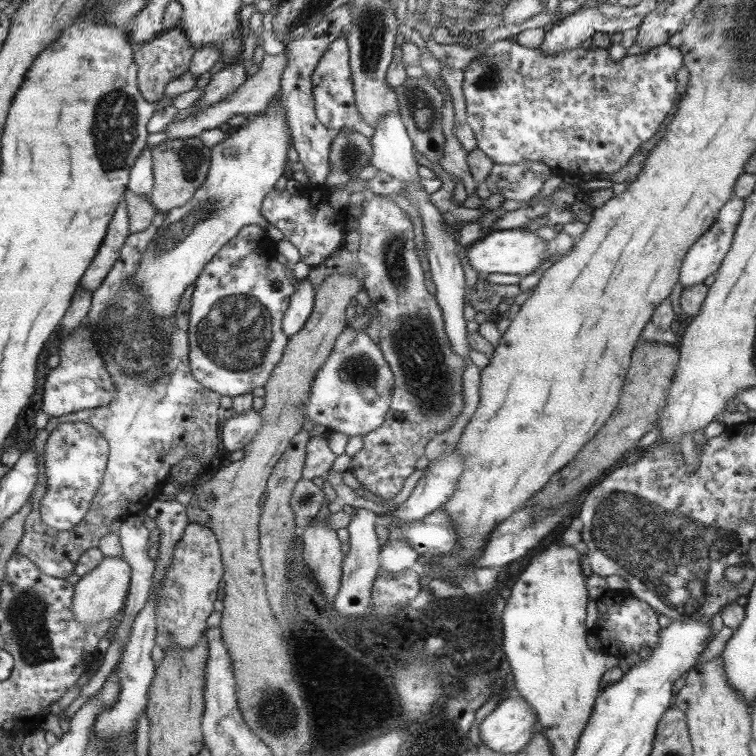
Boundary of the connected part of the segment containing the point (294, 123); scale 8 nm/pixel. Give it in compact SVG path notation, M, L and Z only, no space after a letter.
M347 4L330 12L311 30L308 30L299 40L286 45L287 66L281 75L280 101L286 111L289 131L294 140L294 148L298 151L299 161L304 164L304 172L308 176L309 184L325 185L329 170L329 151L333 142L333 132L326 128L315 113L315 100L313 97L312 74L318 62L326 53L328 46L334 40L348 35L351 28L350 12Z

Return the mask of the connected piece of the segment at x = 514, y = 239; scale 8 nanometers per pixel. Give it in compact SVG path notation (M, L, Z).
M527 228L492 231L467 247L470 266L483 276L488 274L532 274L544 255L548 242Z

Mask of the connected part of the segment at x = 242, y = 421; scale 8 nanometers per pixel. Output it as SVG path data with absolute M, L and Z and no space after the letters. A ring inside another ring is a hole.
M254 408L242 414L235 414L226 420L223 428L224 448L228 452L242 450L262 427L262 416L260 410Z

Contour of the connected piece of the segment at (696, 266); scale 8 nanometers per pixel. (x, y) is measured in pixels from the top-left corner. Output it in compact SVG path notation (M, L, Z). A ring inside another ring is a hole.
M733 196L720 210L715 218L715 224L691 246L691 250L684 259L679 275L679 283L683 287L690 288L690 286L704 283L709 276L716 274L722 268L724 257L731 252L731 246L734 244L735 230L739 226L740 216L743 216L745 208L745 199Z

